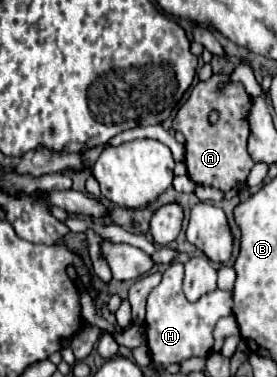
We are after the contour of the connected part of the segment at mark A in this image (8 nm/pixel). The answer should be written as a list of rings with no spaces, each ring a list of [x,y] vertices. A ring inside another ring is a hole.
[[[213,74],[207,82],[199,82],[193,90],[189,100],[179,108],[173,130],[185,136],[185,166],[189,178],[195,184],[219,188],[223,192],[231,190],[235,184],[247,180],[249,170],[253,168],[251,156],[247,152],[247,138],[249,138],[249,114],[251,96],[245,92],[241,82],[231,82],[229,74]],[[219,82],[227,86],[221,90]],[[217,112],[217,122],[209,122],[209,114]]]

